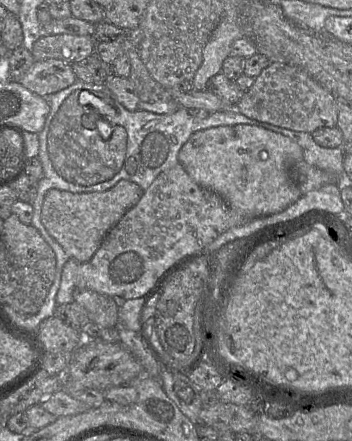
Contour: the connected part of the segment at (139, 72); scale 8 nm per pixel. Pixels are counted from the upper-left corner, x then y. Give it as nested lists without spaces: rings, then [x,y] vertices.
[[[127,34],[127,44],[126,44],[126,55],[128,56],[131,64],[131,72],[128,79],[132,82],[135,87],[137,96],[139,98],[138,109],[143,111],[148,111],[155,114],[172,114],[180,108],[180,106],[172,99],[169,91],[158,84],[148,73],[146,67],[142,63],[139,55],[128,44],[128,34]]]

